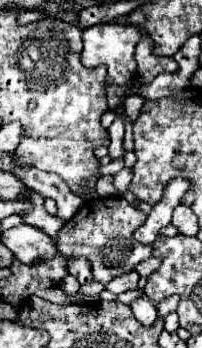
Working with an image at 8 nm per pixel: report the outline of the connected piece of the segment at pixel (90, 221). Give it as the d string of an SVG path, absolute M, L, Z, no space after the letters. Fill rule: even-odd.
M93 198L85 200L79 212L63 226L59 232L57 250L63 256L85 256L91 264L91 274L95 282L107 284L113 278L131 272L141 260L151 258L151 246L139 244L133 238L133 232L145 222L145 214L133 208L125 198Z

